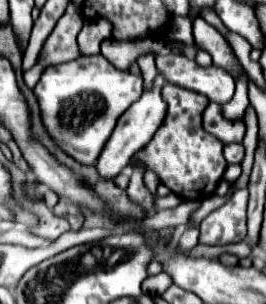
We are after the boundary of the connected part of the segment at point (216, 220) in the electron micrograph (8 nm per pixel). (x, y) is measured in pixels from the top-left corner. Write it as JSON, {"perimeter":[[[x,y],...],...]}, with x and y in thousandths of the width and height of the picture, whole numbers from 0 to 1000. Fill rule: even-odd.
{"perimeter":[[[929,612],[883,625],[876,645],[756,730],[748,803],[868,803],[921,789],[921,691],[936,664]]]}

